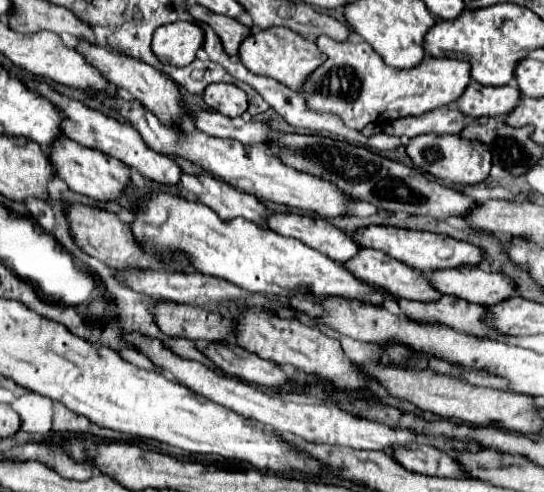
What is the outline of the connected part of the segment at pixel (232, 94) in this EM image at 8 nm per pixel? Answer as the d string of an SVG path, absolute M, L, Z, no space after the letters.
M213 83L203 93L205 103L225 117L241 117L247 111L247 95L231 83Z

